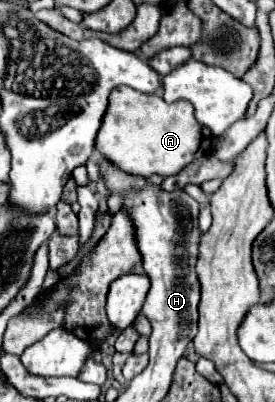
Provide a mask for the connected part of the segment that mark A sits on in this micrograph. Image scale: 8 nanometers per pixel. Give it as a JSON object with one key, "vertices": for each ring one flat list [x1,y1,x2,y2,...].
{"vertices":[[118,86,118,90,110,94,110,106,104,114,102,130,98,132,98,138,96,138,96,148,100,150,100,154,104,158,110,158,110,162,114,162,120,170,142,174,142,176,158,174,162,178,182,172,192,160,208,154,210,147,211,138,205,138,202,134,202,126,194,118,194,106,190,106,190,102,180,100,180,102,168,104,158,94,142,94,128,86]]}

